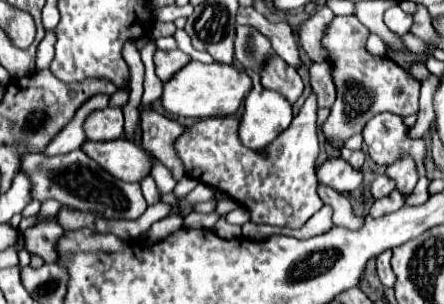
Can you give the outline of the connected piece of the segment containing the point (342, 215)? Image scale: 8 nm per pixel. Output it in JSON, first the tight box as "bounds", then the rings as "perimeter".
{"bounds":[319,185,363,229],"perimeter":[[[319,185],[319,197],[333,209],[333,225],[335,227],[347,227],[347,229],[359,229],[363,225],[363,217],[357,217],[353,213],[353,207],[349,199],[325,185]]]}

